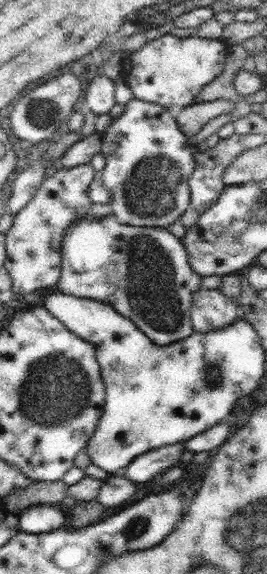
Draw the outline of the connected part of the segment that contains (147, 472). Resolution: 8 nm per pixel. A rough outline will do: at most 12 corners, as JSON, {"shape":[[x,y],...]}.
{"shape":[[184,442],[136,457],[124,474],[150,481],[180,461]]}

